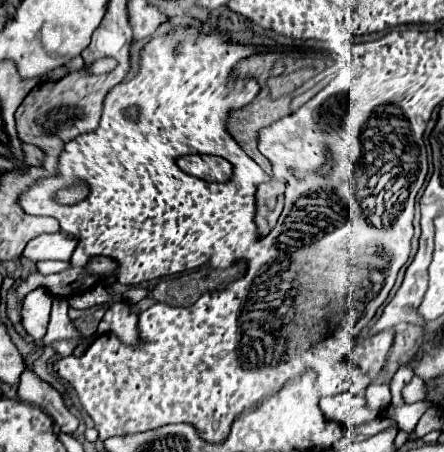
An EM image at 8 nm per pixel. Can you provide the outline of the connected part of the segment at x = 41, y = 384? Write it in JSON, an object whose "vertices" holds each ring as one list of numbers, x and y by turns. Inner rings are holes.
{"vertices":[[26,367,20,375,18,399,44,409,64,433,72,433,78,427,78,419,66,409,60,391,56,391,50,383,42,381,30,367]]}

